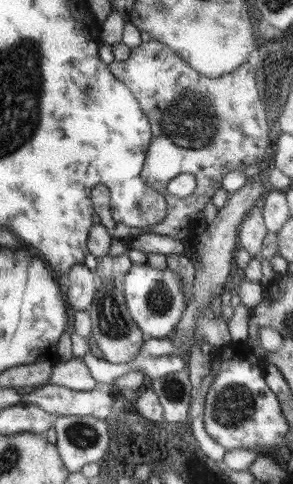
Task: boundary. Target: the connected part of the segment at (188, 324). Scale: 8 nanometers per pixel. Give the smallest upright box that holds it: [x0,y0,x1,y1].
[169,176,269,353]

